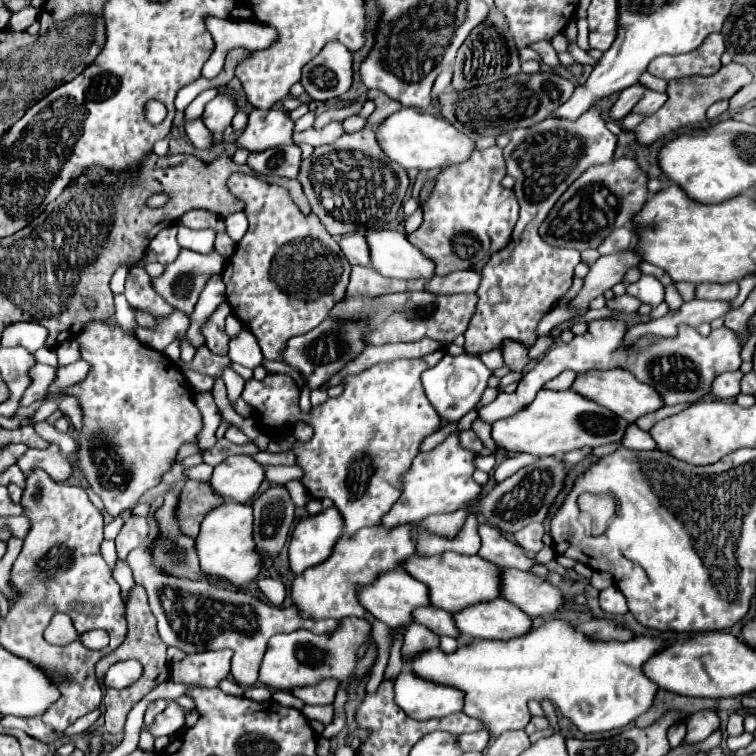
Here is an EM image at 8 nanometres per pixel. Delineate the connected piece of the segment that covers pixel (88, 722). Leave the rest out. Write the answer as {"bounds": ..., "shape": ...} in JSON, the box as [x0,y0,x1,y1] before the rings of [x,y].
{"bounds":[64,709,100,737],"shape":[[[94,709],[94,711],[90,711],[88,715],[84,715],[84,717],[80,717],[76,723],[72,723],[66,731],[64,731],[64,735],[66,737],[72,737],[72,735],[78,735],[78,733],[84,733],[84,731],[88,731],[96,721],[98,721],[98,717],[100,717],[100,709]]]}

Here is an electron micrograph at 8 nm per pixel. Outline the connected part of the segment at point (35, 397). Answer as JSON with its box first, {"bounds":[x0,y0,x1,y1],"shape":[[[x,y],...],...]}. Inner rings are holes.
{"bounds":[20,363,56,407],"shape":[[[36,363],[34,369],[30,369],[30,389],[26,389],[26,393],[22,395],[22,405],[20,407],[28,407],[34,401],[42,401],[46,397],[44,391],[54,381],[54,377],[56,377],[56,367]]]}

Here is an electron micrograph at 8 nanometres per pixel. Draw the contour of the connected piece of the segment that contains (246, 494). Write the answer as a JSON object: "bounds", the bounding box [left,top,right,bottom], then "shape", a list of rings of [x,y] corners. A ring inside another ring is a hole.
{"bounds":[210,457,266,503],"shape":[[[228,457],[226,461],[214,467],[210,485],[220,495],[238,503],[246,503],[254,497],[254,493],[258,493],[258,487],[264,481],[264,471],[266,467],[260,465],[254,457]]]}

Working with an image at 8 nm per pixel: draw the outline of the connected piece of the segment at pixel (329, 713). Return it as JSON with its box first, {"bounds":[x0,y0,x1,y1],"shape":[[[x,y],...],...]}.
{"bounds":[302,703,334,725],"shape":[[[330,703],[330,705],[322,705],[322,707],[304,705],[302,713],[304,713],[308,719],[318,719],[318,721],[322,721],[324,725],[328,725],[328,723],[334,719],[334,707],[332,707],[332,703]]]}

